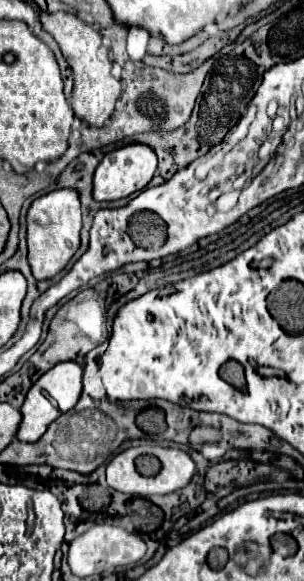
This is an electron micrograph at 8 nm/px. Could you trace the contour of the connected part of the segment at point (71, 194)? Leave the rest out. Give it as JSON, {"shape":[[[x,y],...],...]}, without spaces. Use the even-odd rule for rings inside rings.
{"shape":[[[52,190],[38,196],[26,214],[28,224],[28,262],[36,280],[46,280],[56,276],[80,246],[82,210],[76,190]]]}

